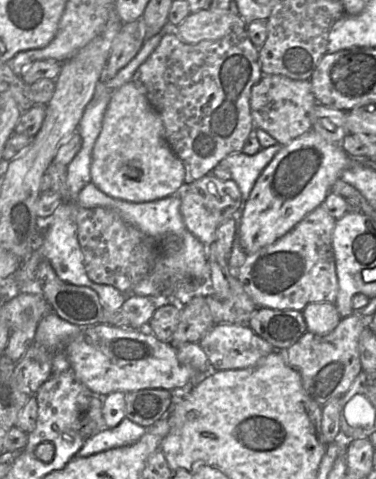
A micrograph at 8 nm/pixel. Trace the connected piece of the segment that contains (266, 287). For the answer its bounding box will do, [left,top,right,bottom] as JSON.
[235,205,338,311]

